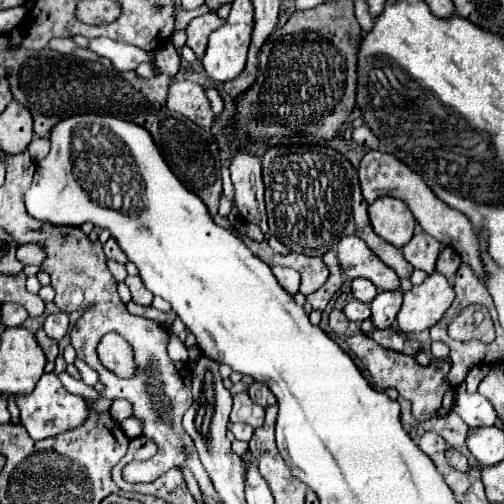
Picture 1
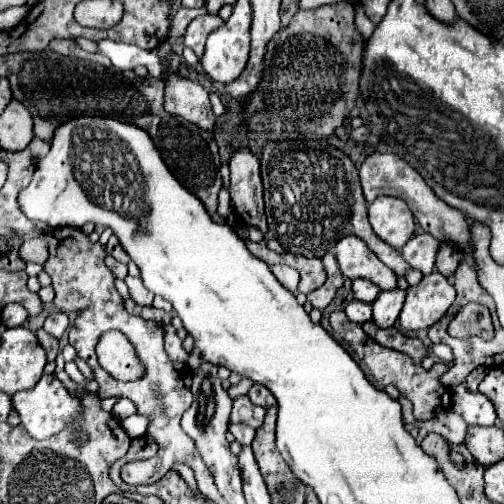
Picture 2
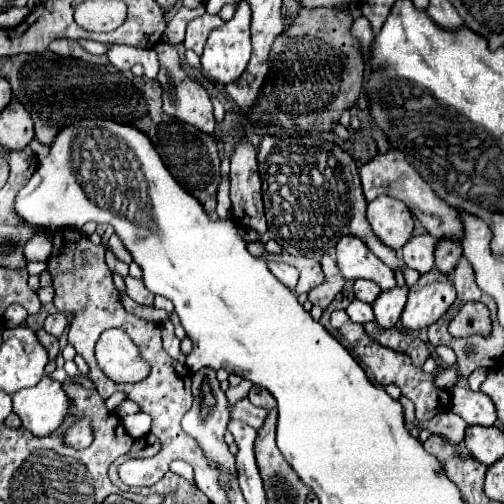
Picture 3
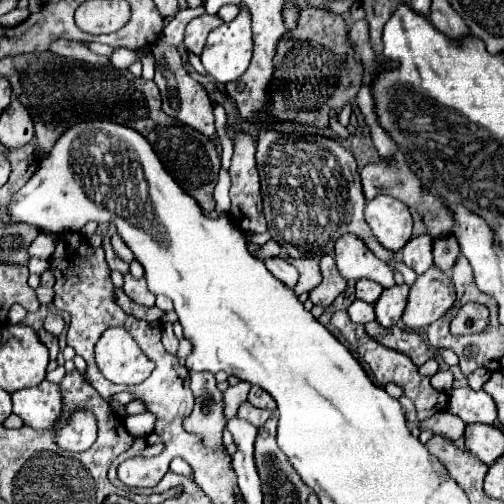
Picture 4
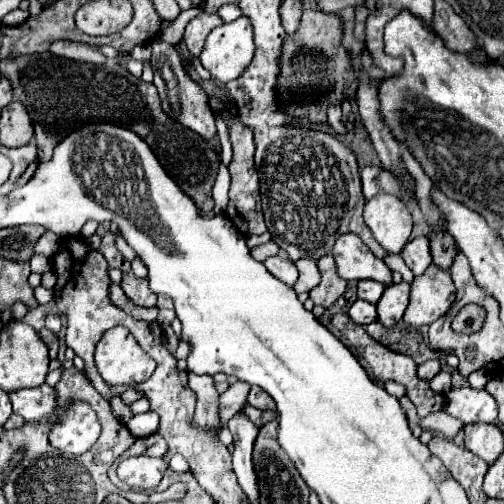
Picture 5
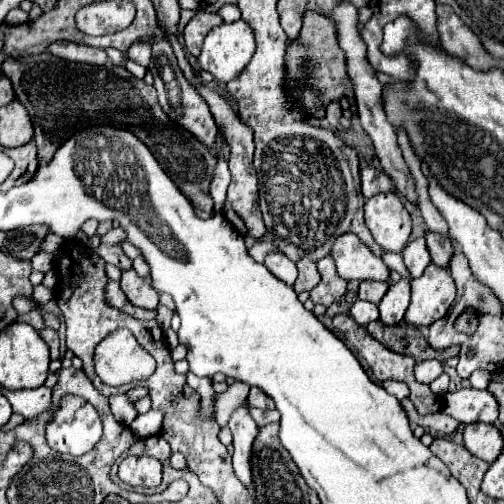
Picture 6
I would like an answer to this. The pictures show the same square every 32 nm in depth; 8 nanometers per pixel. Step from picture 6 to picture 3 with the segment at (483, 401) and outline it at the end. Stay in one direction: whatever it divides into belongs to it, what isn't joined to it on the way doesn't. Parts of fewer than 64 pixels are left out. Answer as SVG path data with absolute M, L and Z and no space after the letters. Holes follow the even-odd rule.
M470 388L450 390L450 410L466 420L466 424L492 426L496 422L496 410L490 396L484 392L474 392Z

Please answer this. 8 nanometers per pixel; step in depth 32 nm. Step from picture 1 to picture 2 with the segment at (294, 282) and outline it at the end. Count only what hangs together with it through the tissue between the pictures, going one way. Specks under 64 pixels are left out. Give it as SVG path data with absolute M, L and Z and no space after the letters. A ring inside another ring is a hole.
M274 264L270 266L272 274L278 278L278 282L282 286L286 286L290 292L296 292L296 286L298 286L298 272L290 266L284 266L284 264Z

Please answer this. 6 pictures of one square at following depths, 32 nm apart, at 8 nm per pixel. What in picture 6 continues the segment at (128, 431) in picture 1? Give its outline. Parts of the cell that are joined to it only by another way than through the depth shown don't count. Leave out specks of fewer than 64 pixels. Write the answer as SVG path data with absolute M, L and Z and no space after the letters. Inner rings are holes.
M150 410L146 414L138 414L136 420L130 424L130 430L138 436L138 438L148 438L160 432L160 424L164 422L164 412L156 412Z

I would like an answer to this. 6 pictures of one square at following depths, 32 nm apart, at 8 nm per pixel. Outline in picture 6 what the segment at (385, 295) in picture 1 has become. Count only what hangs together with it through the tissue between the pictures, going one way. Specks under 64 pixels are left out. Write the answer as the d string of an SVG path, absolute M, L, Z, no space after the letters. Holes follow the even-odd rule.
M402 278L400 282L390 286L388 294L378 304L382 324L392 326L392 324L402 322L402 318L408 310L408 304L410 304L410 280Z

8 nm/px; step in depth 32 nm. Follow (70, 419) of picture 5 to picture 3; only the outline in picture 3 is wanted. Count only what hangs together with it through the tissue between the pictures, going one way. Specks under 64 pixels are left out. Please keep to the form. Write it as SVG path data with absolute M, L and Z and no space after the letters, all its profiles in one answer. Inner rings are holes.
M82 418L78 420L72 428L68 428L62 436L62 442L70 448L76 448L76 450L84 450L92 444L94 440L94 432L92 432L92 422L88 418Z

